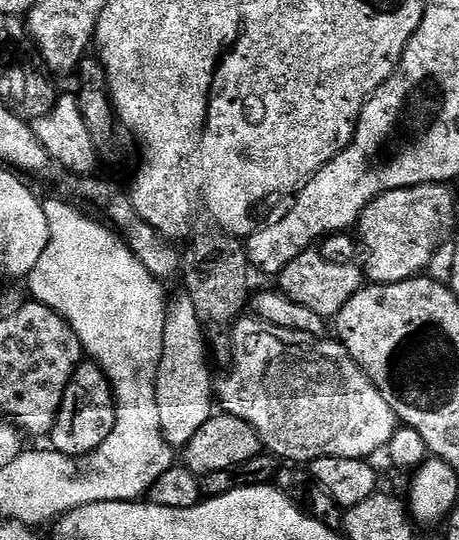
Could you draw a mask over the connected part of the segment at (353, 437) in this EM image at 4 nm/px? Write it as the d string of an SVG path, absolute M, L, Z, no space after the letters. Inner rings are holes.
M253 316L239 317L232 333L230 371L219 382L217 379L217 401L223 411L249 423L260 436L263 447L275 458L290 464L309 464L324 456L369 459L374 456L370 454L388 446L396 429L393 405L356 365L341 342L280 328Z

